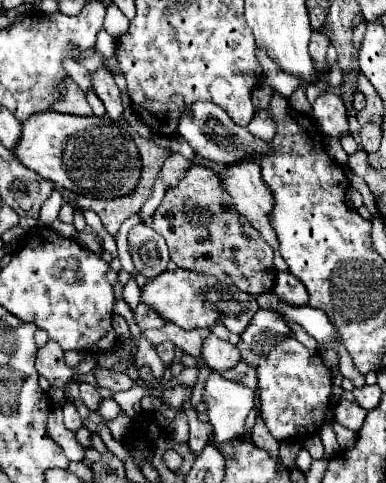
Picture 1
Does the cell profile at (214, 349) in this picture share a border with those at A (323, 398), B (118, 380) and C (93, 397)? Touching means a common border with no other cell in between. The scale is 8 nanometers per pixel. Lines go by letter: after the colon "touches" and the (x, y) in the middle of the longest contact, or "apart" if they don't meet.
A: touches (239, 351)
B: apart
C: apart

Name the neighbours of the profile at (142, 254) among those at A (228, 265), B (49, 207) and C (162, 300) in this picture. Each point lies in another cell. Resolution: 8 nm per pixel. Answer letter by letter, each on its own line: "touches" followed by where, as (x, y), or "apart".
A: touches (163, 238)
B: apart
C: touches (157, 275)

